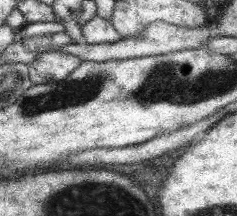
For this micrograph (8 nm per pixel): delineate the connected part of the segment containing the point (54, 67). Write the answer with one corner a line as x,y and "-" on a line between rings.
63,50
46,51
30,64
30,75
34,84
64,81
83,62
80,57

